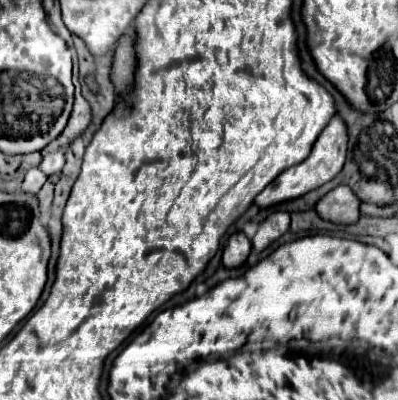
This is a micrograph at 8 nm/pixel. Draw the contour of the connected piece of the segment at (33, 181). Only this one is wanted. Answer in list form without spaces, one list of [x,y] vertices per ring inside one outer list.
[[[33,167],[33,169],[29,169],[27,175],[25,175],[23,185],[21,185],[21,191],[23,191],[23,193],[29,193],[29,195],[37,195],[39,189],[41,189],[41,185],[45,183],[45,179],[47,179],[47,177],[45,177],[37,167]]]

